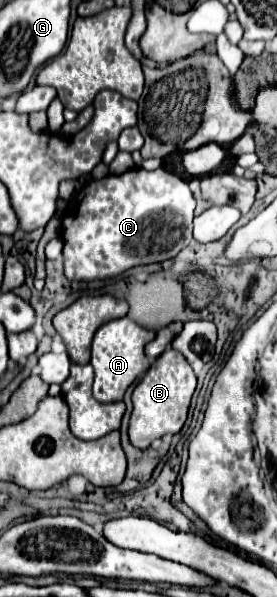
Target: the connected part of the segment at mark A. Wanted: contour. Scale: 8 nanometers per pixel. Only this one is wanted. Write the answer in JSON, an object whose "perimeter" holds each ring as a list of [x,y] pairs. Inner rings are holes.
{"perimeter":[[[129,317],[113,319],[105,325],[101,325],[93,337],[93,347],[91,347],[91,365],[95,369],[95,381],[93,381],[93,397],[101,403],[115,403],[121,401],[127,387],[141,377],[149,363],[143,353],[143,347],[155,337],[155,331],[149,331]]]}

